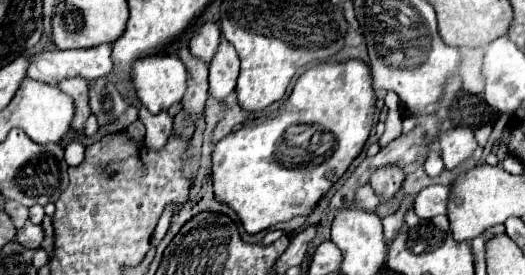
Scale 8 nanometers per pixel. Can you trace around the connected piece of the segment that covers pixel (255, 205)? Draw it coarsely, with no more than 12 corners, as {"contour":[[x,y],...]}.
{"contour":[[312,65],[214,147],[248,233],[296,215],[374,127],[370,67]]}

